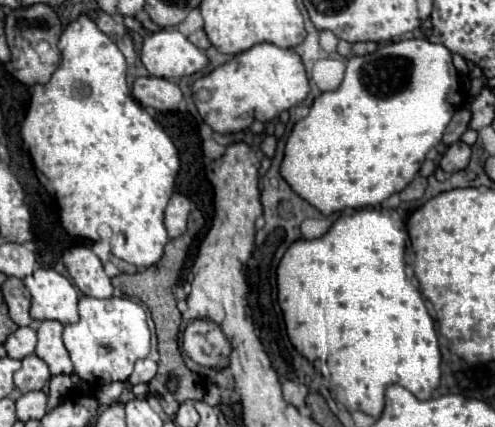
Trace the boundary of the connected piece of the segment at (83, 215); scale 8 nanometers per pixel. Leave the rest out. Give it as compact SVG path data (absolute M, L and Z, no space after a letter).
M79 16L75 22L71 22L67 26L67 30L61 34L59 40L59 50L61 50L61 62L57 66L57 70L53 72L49 84L45 86L35 86L33 94L31 94L31 104L29 104L29 112L23 120L21 126L21 138L23 144L29 148L29 154L35 162L35 166L47 176L47 180L51 184L55 184L55 196L57 202L61 206L61 226L67 230L67 234L71 236L79 236L79 238L87 238L93 242L98 240L109 240L111 238L111 252L135 266L153 266L155 262L159 262L159 258L163 256L163 248L167 244L167 230L163 226L163 210L173 194L173 184L179 172L179 156L177 156L177 148L173 146L171 138L163 132L163 128L139 106L139 102L135 102L129 94L129 86L125 80L125 58L119 52L119 48L109 40L109 36L105 36L93 20L89 20L87 16Z

